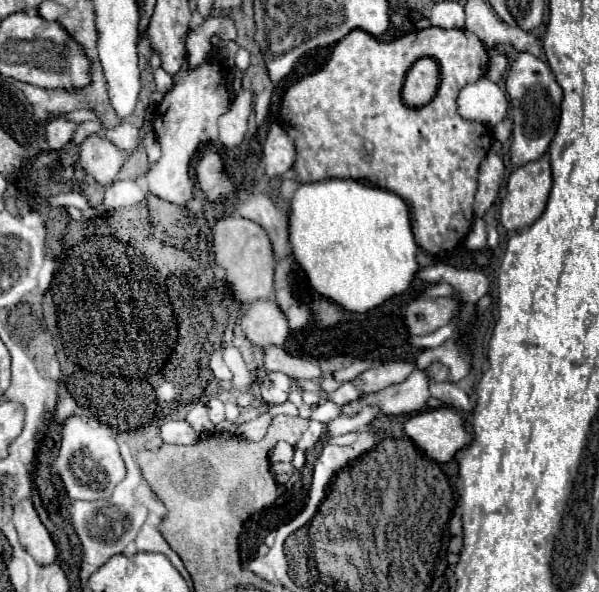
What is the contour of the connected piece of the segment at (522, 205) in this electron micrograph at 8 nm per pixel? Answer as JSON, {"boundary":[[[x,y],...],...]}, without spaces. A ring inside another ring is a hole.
{"boundary":[[[544,153],[536,161],[530,161],[522,167],[516,167],[508,177],[508,193],[506,193],[506,197],[502,199],[502,205],[500,205],[502,225],[508,231],[518,231],[518,229],[532,225],[544,213],[550,189],[552,189],[552,169],[550,169],[548,153]]]}

